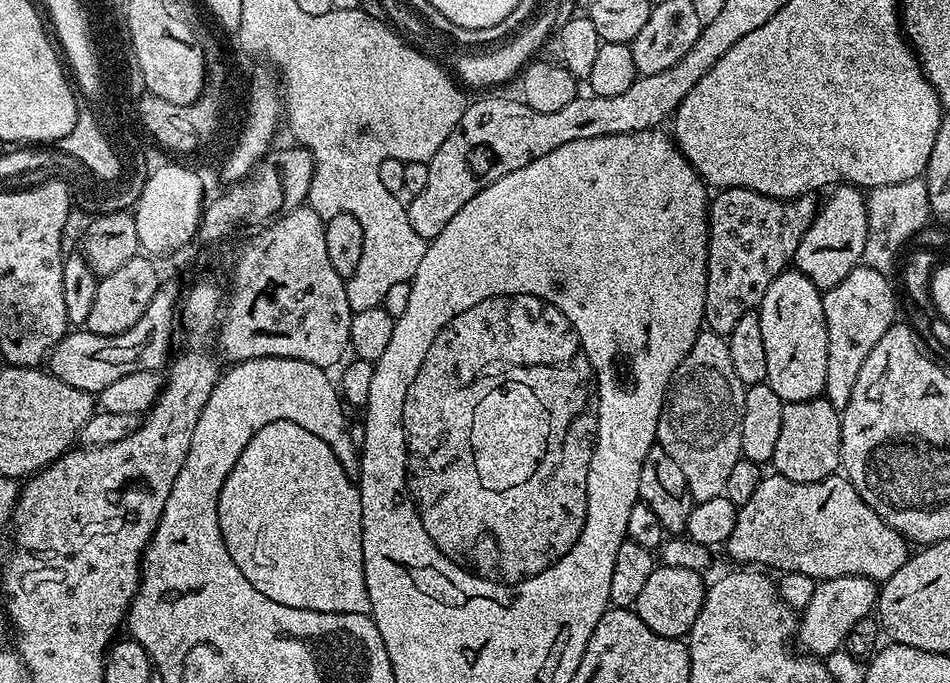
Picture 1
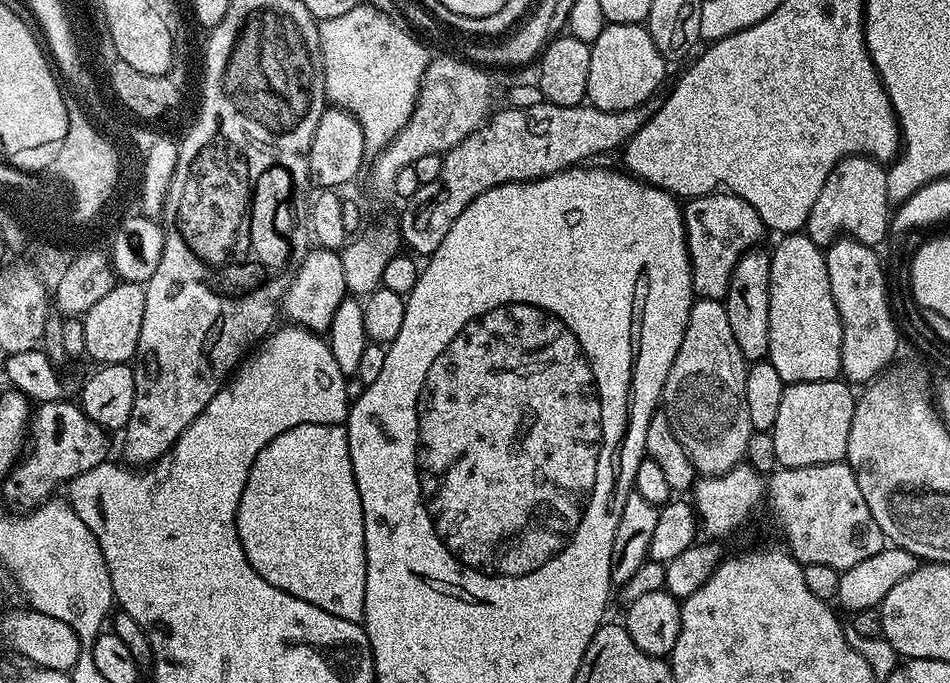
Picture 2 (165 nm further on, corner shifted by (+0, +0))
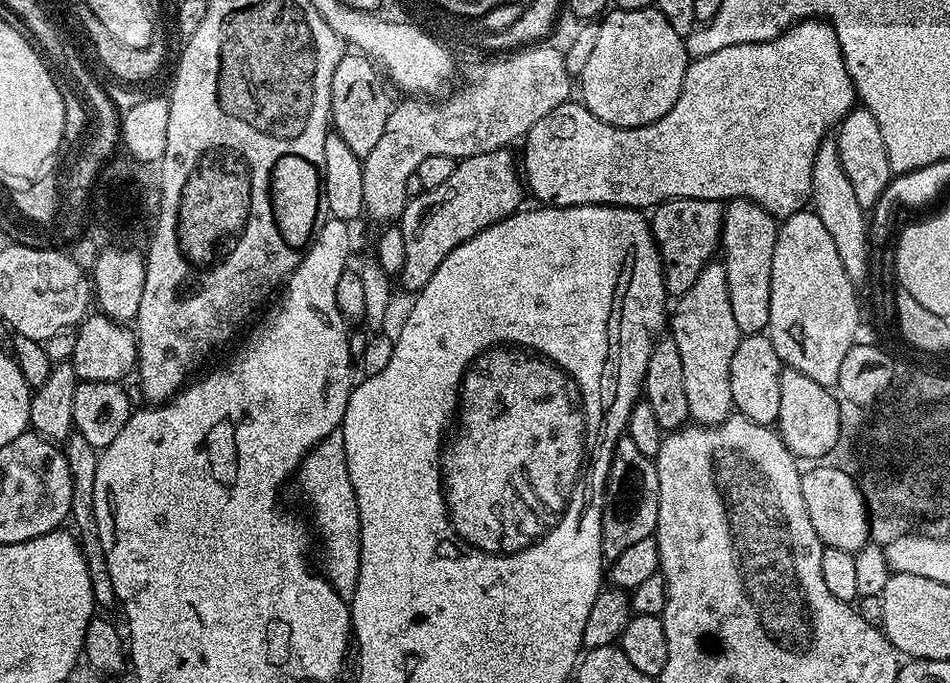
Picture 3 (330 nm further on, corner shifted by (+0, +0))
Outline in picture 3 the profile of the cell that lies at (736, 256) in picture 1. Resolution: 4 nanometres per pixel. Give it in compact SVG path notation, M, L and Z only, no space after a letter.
M665 200L663 204L657 204L650 212L650 227L652 230L652 238L656 241L656 251L660 253L660 264L664 268L664 290L669 297L679 298L686 294L686 290L690 290L690 286L694 286L694 282L698 282L698 274L702 274L704 267L713 263L715 254L717 255L720 248L720 233L724 230L724 204L718 200Z

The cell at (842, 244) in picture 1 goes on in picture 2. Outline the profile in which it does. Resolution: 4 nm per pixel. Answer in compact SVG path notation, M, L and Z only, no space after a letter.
M847 156L830 174L814 210L810 210L806 234L815 244L827 246L841 238L851 238L880 246L889 239L890 201L886 194L888 168L870 156Z

